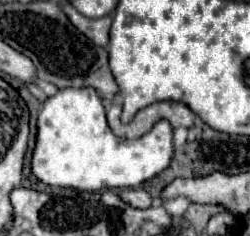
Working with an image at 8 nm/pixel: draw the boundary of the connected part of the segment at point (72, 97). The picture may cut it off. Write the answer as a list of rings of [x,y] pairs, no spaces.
[[[67,87],[59,89],[53,97],[47,97],[43,109],[39,111],[37,141],[31,157],[31,171],[41,183],[49,187],[71,187],[79,191],[103,191],[113,187],[127,189],[161,173],[171,163],[171,157],[173,157],[173,129],[169,121],[161,119],[159,123],[153,125],[149,133],[145,133],[139,139],[133,141],[117,139],[107,125],[103,103],[97,91],[93,87],[79,87],[79,89]]]

